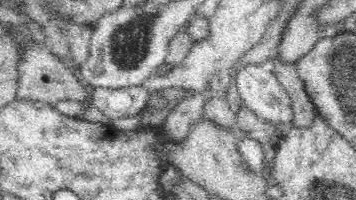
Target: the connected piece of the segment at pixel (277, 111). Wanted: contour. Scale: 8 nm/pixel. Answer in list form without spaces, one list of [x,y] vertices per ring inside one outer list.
[[[248,65],[236,75],[243,104],[257,117],[276,124],[291,124],[293,103],[289,93],[267,65]]]

